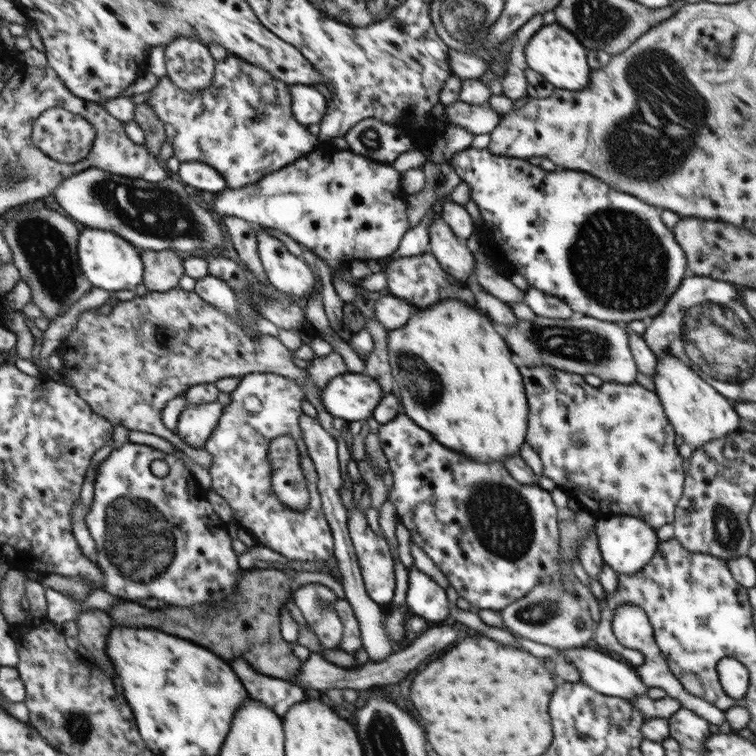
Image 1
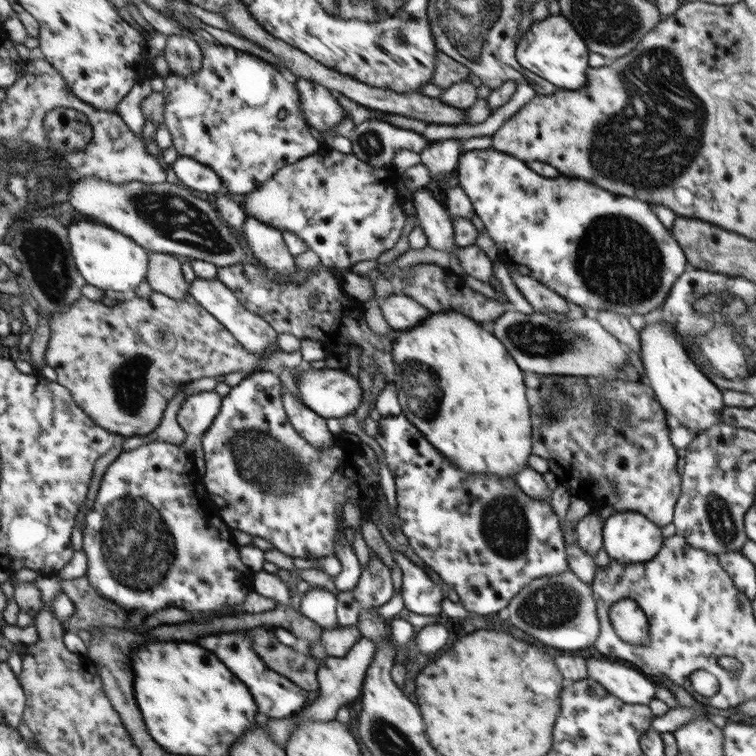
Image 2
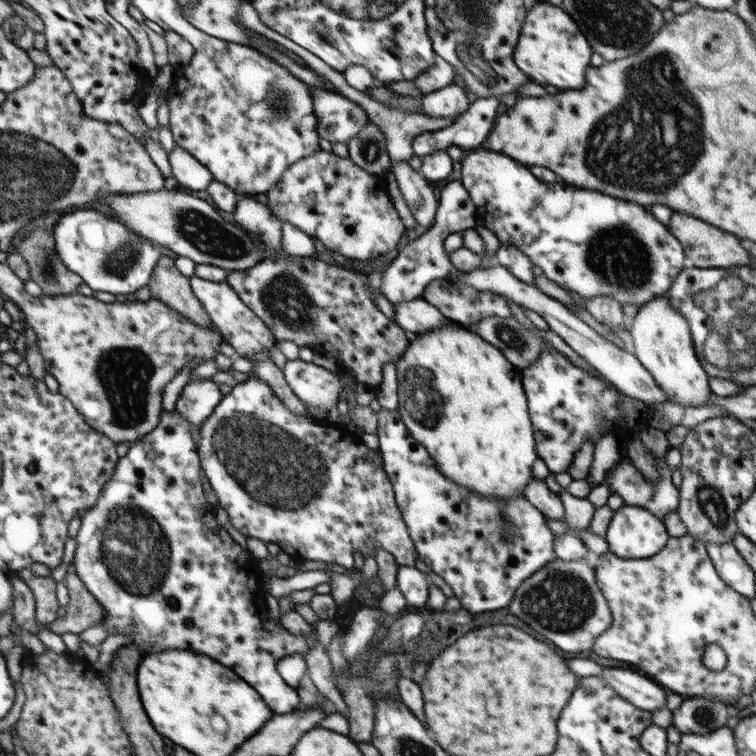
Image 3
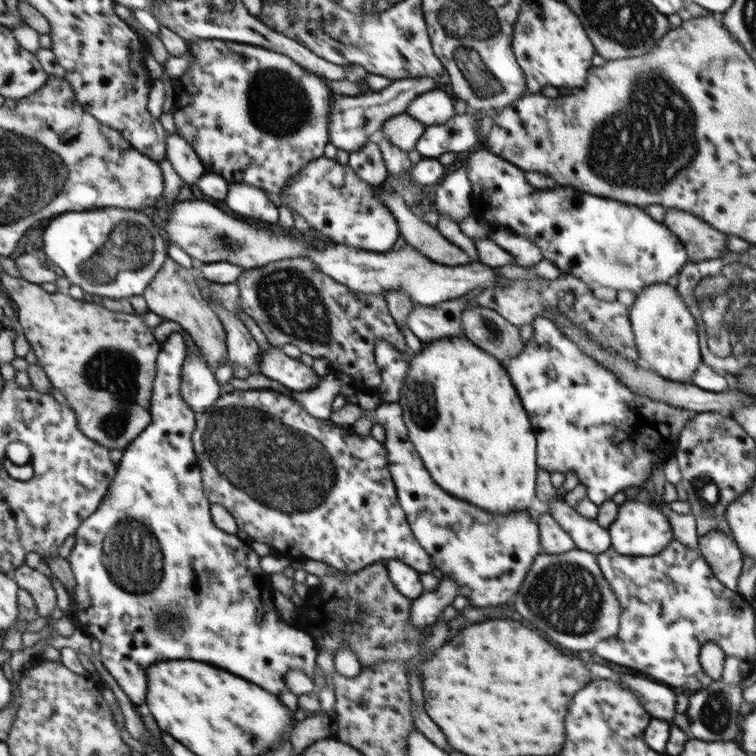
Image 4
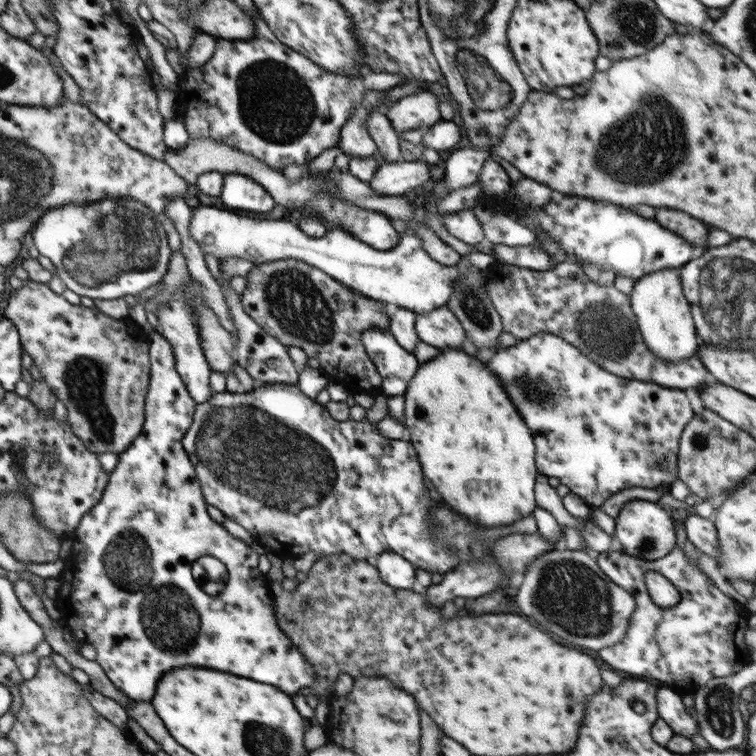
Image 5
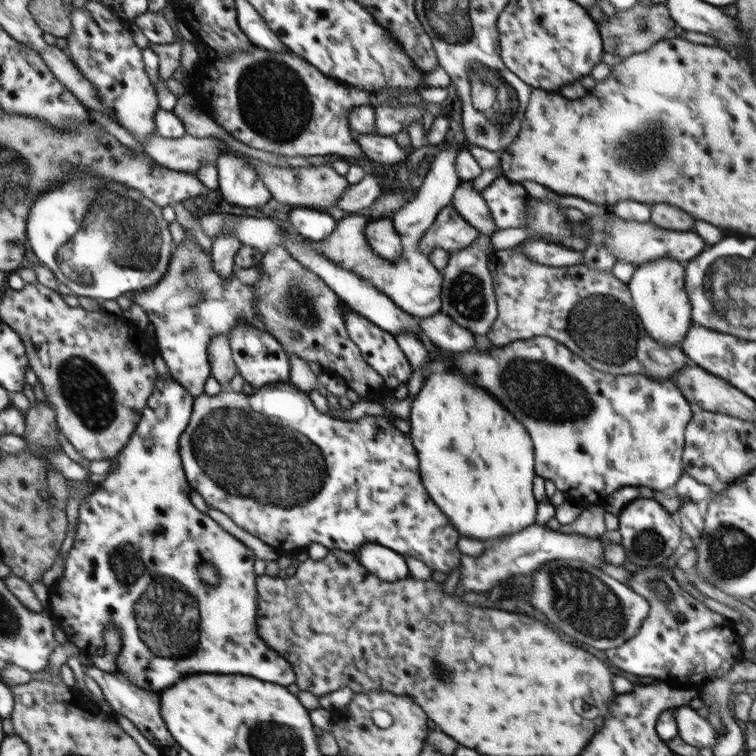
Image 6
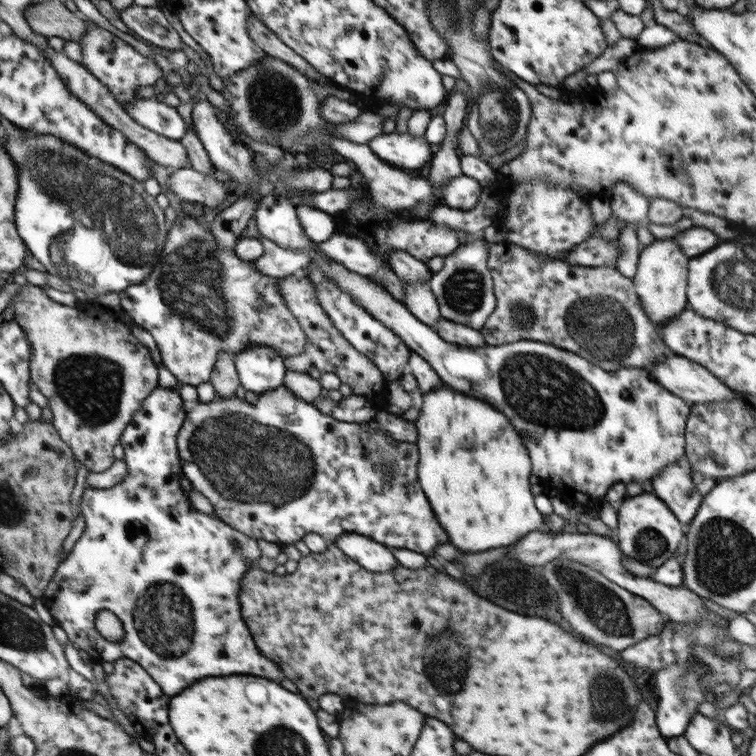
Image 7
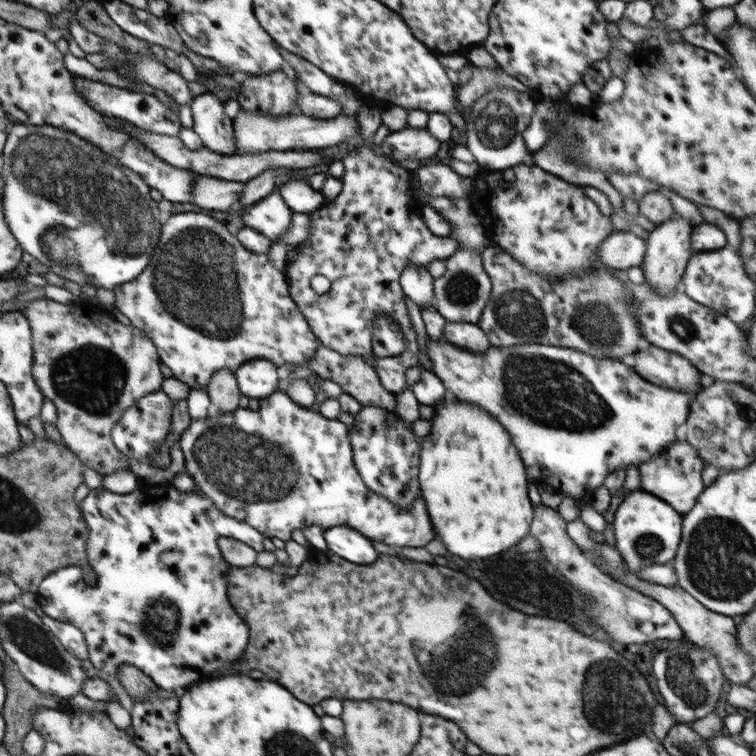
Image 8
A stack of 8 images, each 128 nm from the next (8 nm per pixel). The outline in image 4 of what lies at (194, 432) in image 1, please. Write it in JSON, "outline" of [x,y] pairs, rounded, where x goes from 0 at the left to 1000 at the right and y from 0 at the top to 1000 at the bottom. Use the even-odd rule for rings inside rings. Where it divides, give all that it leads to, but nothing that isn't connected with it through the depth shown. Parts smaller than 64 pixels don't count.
{"outline":[[[246,460],[241,480],[238,521],[258,546],[274,545],[295,520],[279,488],[266,467],[257,468]]]}

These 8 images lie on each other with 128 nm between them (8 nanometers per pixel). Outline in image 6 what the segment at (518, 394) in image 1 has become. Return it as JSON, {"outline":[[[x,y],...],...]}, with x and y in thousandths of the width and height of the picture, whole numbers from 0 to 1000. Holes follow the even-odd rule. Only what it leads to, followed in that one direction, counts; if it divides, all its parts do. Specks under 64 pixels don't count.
{"outline":[[[593,481],[589,485],[579,484],[563,496],[556,517],[545,530],[544,546],[538,556],[542,558],[540,577],[545,581],[546,590],[550,593],[554,606],[558,640],[561,640],[561,646],[569,653],[569,659],[574,661],[574,667],[590,680],[593,690],[606,701],[608,710],[616,709],[616,712],[624,712],[624,714],[639,714],[646,718],[648,714],[683,706],[683,704],[688,704],[688,701],[693,701],[698,696],[710,693],[709,680],[712,664],[709,664],[709,657],[705,655],[705,635],[709,627],[704,582],[696,574],[693,563],[683,553],[677,553],[677,548],[672,542],[667,542],[648,521],[643,521],[635,511],[627,511],[624,505],[619,505],[616,497],[608,497],[606,489],[598,489]]]}

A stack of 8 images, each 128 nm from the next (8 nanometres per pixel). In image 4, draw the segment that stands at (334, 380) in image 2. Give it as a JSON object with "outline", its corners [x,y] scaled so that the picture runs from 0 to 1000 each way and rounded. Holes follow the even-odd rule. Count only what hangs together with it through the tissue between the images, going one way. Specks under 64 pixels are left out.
{"outline":[[[362,456],[344,462],[344,492],[392,519],[413,516],[426,504],[413,485],[384,474],[372,459]]]}

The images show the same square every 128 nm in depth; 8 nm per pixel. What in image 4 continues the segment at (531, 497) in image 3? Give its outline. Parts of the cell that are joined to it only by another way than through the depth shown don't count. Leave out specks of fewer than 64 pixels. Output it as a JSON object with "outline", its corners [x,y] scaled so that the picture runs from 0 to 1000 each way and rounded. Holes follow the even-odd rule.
{"outline":[[[746,659],[730,661],[725,677],[754,706],[766,726],[790,734],[810,724],[803,700],[796,698],[787,687],[772,685],[765,676],[757,675]]]}

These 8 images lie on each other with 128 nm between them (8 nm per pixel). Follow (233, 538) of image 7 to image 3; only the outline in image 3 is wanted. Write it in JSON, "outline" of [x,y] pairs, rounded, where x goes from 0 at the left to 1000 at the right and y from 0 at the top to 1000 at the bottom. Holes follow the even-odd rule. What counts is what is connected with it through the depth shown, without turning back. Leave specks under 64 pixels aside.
{"outline":[[[214,541],[212,557],[209,557],[209,562],[204,565],[204,569],[172,587],[169,599],[156,607],[146,635],[135,643],[135,651],[132,651],[132,659],[130,659],[127,669],[118,673],[108,684],[108,692],[101,710],[101,729],[94,746],[98,746],[99,758],[106,763],[119,786],[138,804],[140,819],[132,827],[146,833],[146,841],[153,841],[153,839],[167,841],[172,847],[172,853],[167,858],[175,854],[175,860],[177,860],[179,856],[188,870],[201,865],[201,862],[228,860],[228,857],[230,860],[251,860],[251,862],[272,865],[272,868],[283,870],[286,876],[291,876],[294,881],[312,889],[323,902],[331,902],[331,907],[336,907],[336,913],[341,913],[341,918],[347,918],[349,929],[357,934],[364,946],[386,943],[398,937],[397,923],[399,921],[394,913],[381,907],[372,897],[366,886],[368,874],[388,865],[405,869],[415,858],[415,849],[419,849],[419,845],[410,843],[410,840],[399,840],[399,837],[392,840],[392,837],[381,835],[372,824],[365,824],[354,816],[360,794],[356,791],[354,783],[349,782],[349,776],[347,776],[349,766],[345,761],[349,757],[343,749],[343,741],[328,726],[324,728],[317,720],[312,718],[299,700],[288,693],[286,679],[272,661],[267,635],[265,634],[266,611],[261,599],[261,589],[257,586],[257,579],[254,579],[254,566],[257,566],[257,562],[249,554],[243,554],[243,550],[238,549],[233,541],[228,545]]]}

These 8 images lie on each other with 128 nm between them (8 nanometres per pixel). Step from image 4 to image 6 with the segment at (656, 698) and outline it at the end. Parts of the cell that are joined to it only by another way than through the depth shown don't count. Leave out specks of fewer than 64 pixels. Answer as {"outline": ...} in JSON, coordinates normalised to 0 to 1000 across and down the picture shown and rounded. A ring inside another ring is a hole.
{"outline":[[[910,933],[890,935],[893,955],[897,959],[897,974],[918,989],[944,989],[950,971],[942,964],[935,950],[923,946],[922,939]]]}

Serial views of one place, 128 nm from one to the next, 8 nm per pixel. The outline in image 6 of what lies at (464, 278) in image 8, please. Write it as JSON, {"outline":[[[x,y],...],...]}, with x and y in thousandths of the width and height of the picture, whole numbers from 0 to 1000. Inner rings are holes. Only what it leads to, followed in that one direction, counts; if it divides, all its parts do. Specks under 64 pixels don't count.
{"outline":[[[634,310],[632,316],[626,323],[603,332],[603,335],[595,336],[595,343],[593,343],[590,353],[585,357],[587,366],[585,366],[585,406],[582,413],[593,415],[595,421],[601,422],[601,426],[614,431],[614,434],[622,437],[627,443],[646,442],[659,418],[657,396],[653,389],[653,372],[651,370],[651,361],[648,361],[648,356],[646,354],[646,337],[651,329],[648,323],[649,315],[647,312]]]}

